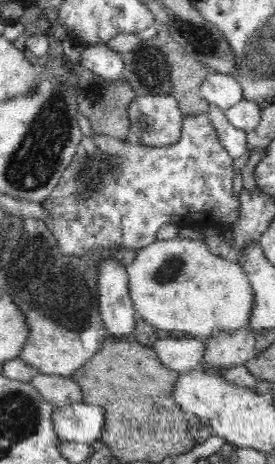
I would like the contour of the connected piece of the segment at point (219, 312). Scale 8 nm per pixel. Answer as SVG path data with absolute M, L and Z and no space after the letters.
M178 236L168 240L156 239L135 253L127 271L134 310L155 329L183 332L185 336L206 341L219 332L233 333L249 326L255 298L246 271L240 263L210 253L202 239L182 239Z

